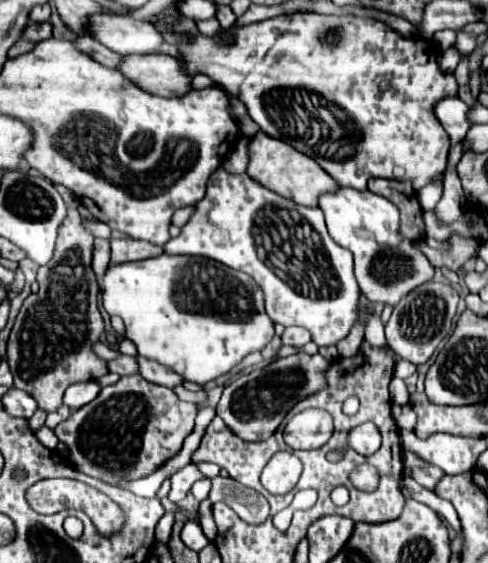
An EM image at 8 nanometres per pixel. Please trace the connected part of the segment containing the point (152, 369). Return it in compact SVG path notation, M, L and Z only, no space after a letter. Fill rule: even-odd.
M136 356L136 362L138 362L140 376L146 378L148 382L154 382L154 384L160 384L166 388L174 388L176 384L182 384L182 376L178 376L174 370L168 370L166 366L162 366L150 358Z

